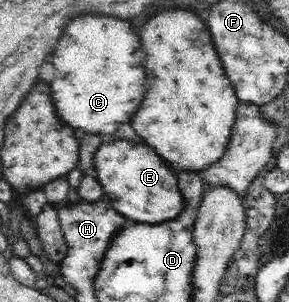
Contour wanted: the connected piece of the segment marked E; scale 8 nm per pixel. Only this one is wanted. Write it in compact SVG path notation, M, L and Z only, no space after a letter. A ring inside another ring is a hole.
M131 141L103 143L95 153L95 169L113 207L127 219L159 223L171 221L183 213L185 203L177 187L177 175L149 145L137 145Z

